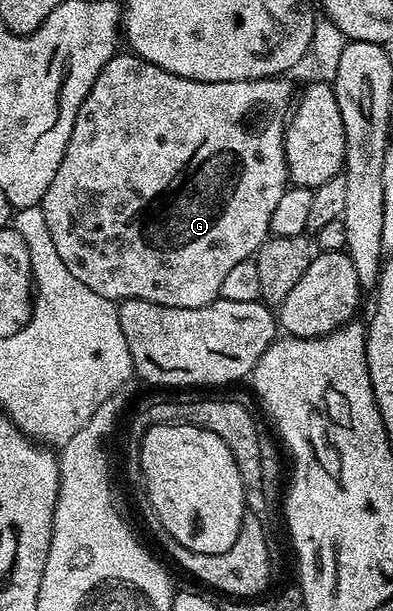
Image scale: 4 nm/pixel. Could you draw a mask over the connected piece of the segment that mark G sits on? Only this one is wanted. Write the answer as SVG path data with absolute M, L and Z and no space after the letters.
M117 52L106 68L98 72L94 88L90 88L86 100L82 100L78 108L62 164L58 164L58 172L54 172L54 180L50 180L50 188L46 188L42 203L46 228L50 228L50 240L54 240L58 256L62 256L62 264L66 264L70 273L78 276L86 288L98 292L103 298L141 298L171 308L200 308L220 298L222 280L226 280L230 268L252 258L270 237L270 215L282 192L286 192L290 185L288 161L284 155L284 132L294 106L294 94L292 98L292 86L288 80L277 76L237 82L199 82L166 72L131 52Z

